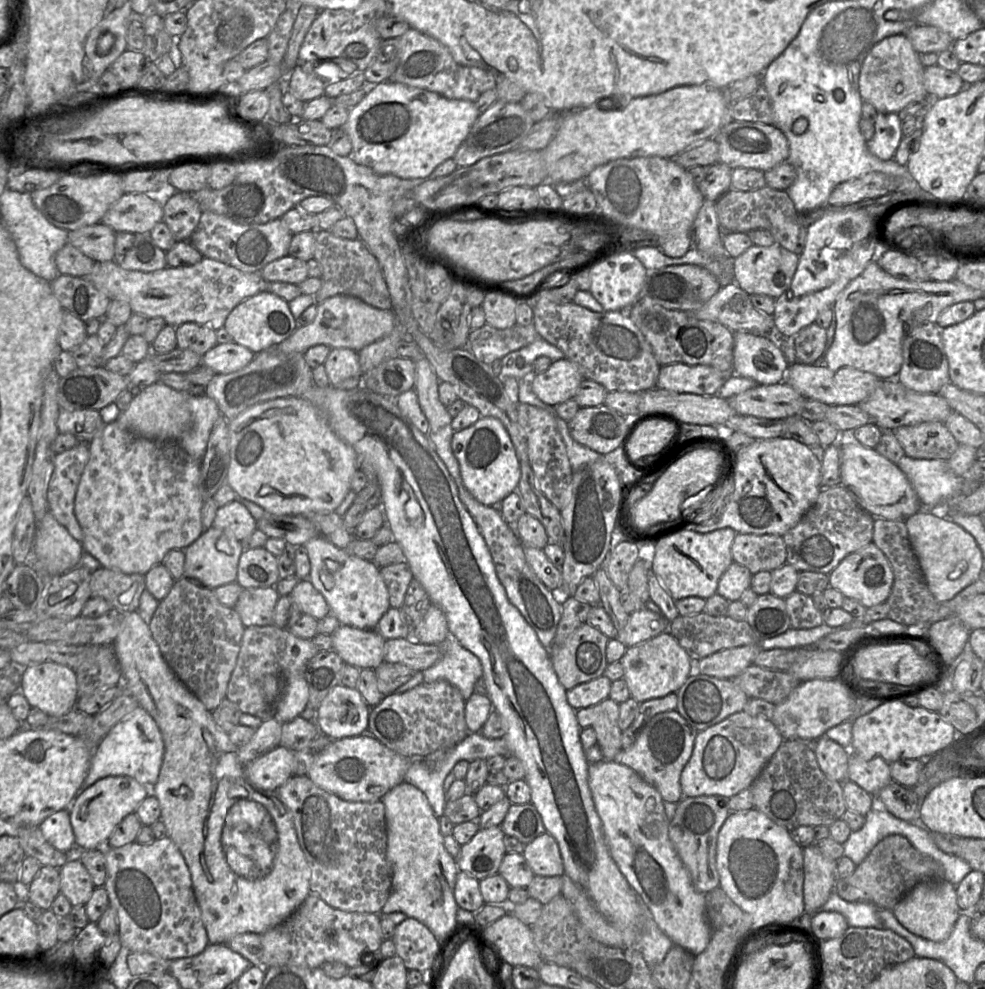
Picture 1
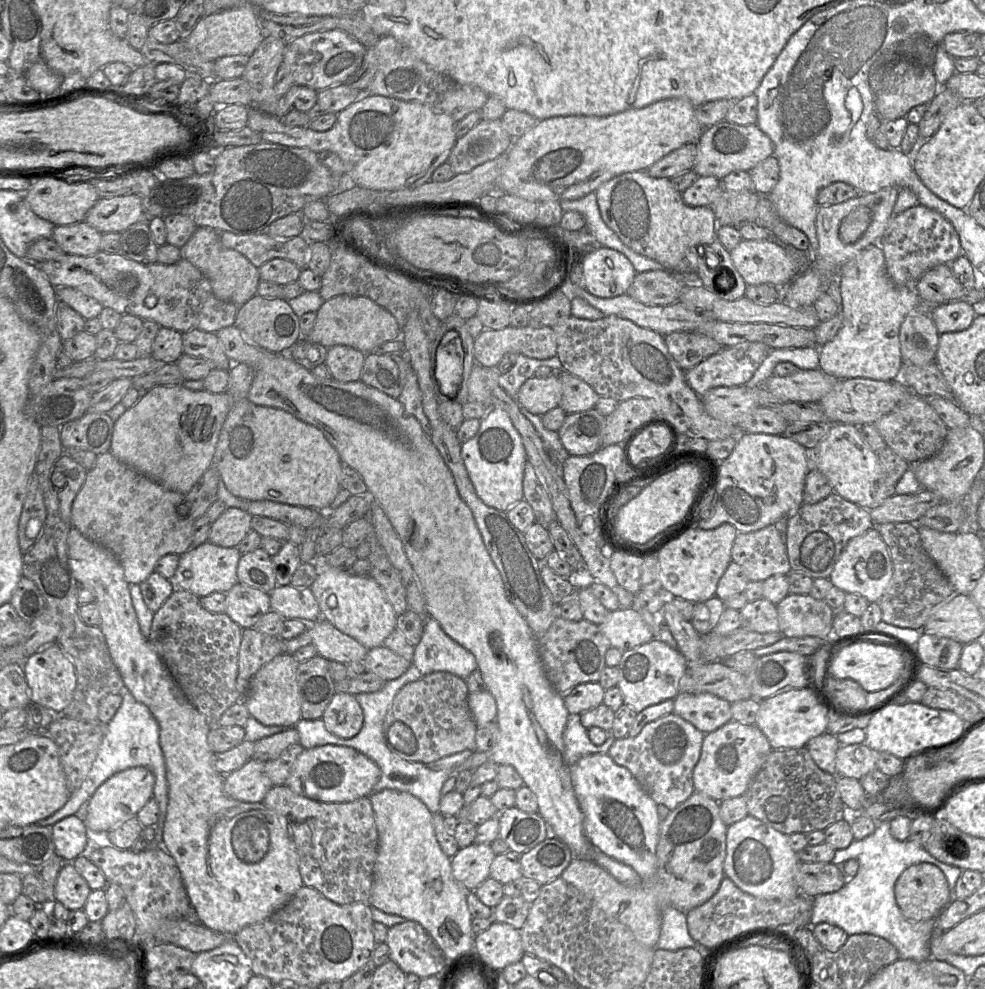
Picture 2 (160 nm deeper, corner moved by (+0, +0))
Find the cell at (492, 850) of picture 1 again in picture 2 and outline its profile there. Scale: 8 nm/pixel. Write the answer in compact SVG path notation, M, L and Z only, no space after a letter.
M471 844L460 848L451 858L454 878L468 891L474 891L490 877L490 866L495 858L490 844Z

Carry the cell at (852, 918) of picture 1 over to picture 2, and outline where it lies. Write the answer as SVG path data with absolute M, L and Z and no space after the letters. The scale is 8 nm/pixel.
M890 821L877 823L871 835L862 840L853 840L845 849L836 850L831 863L842 870L843 864L849 859L858 861L857 874L853 878L847 878L847 882L839 891L813 898L810 927L819 923L829 923L843 929L848 936L855 934L879 936L890 942L903 960L924 961L931 958L929 942L934 935L935 919L919 922L906 919L895 900L895 883L908 867L919 863L930 863L942 871L949 889L953 892L962 870L940 862L924 847L913 841L908 839L898 841L893 838Z

